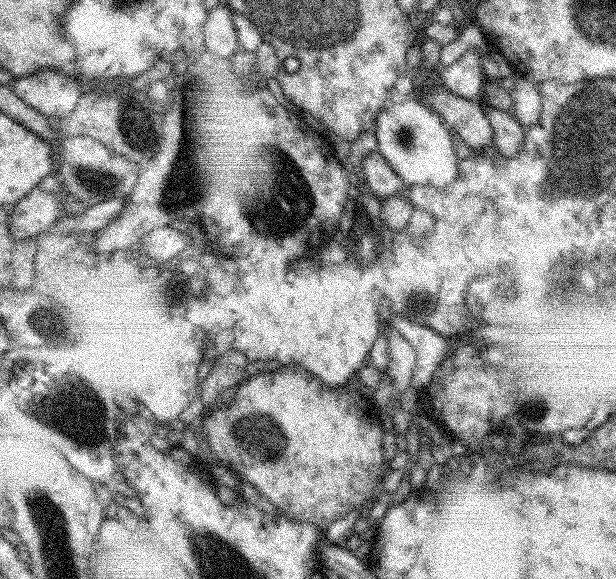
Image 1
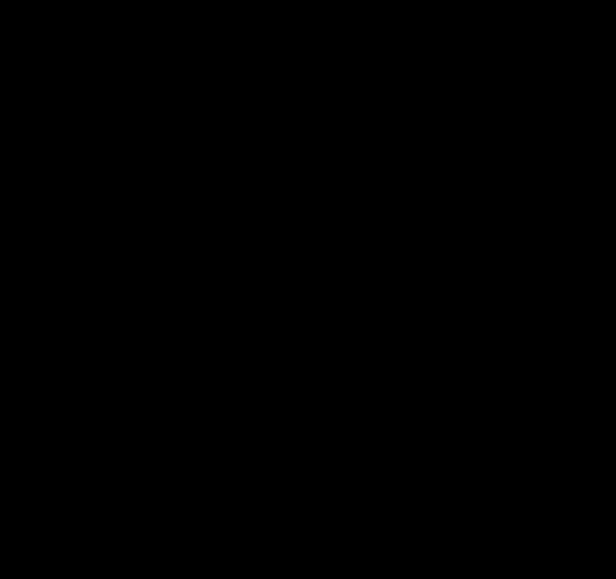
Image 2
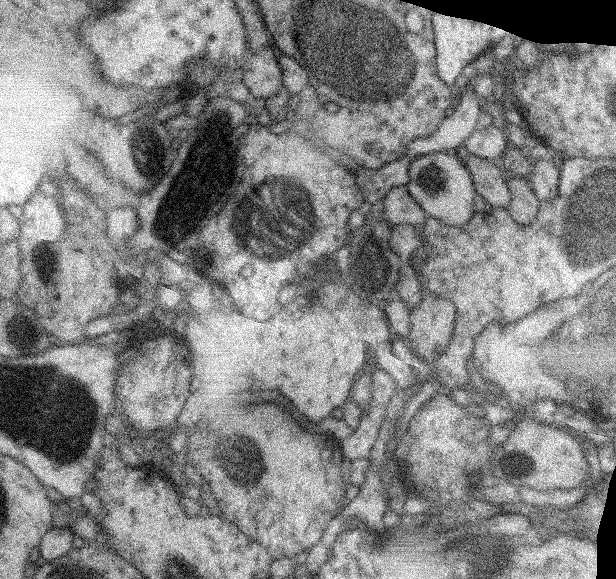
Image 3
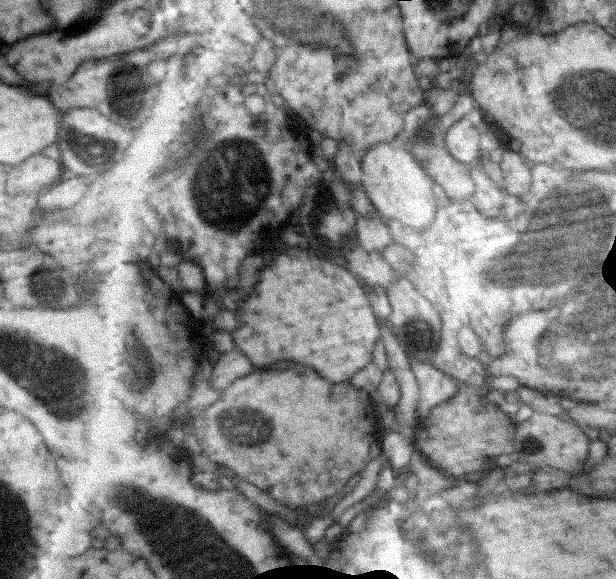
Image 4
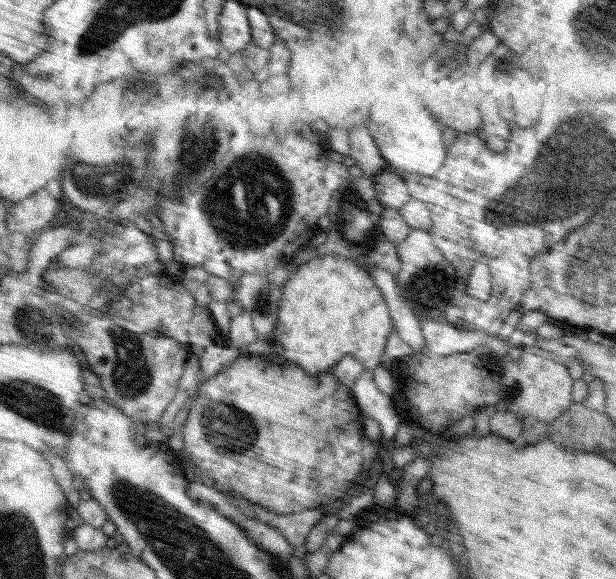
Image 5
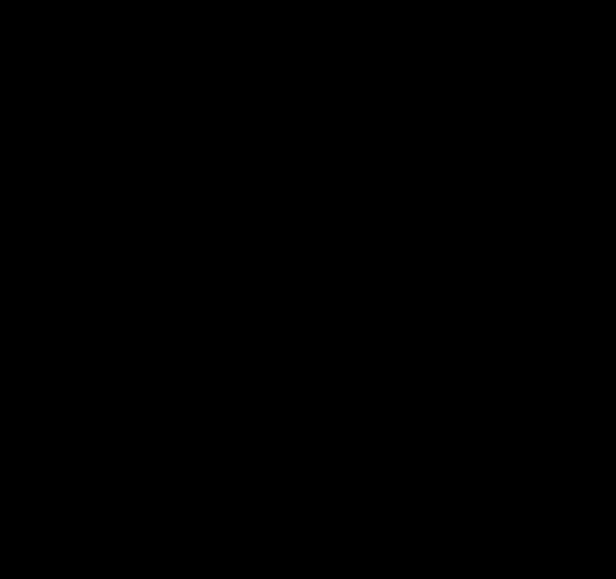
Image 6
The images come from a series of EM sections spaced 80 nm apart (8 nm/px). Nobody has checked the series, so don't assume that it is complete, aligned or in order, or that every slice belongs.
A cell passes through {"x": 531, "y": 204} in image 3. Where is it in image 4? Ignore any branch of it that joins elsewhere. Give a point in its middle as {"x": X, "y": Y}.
{"x": 488, "y": 199}

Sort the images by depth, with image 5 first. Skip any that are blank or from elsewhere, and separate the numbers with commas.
5, 4, 1, 3

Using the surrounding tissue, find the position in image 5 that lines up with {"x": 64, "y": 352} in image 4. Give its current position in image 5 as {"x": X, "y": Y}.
{"x": 55, "y": 382}

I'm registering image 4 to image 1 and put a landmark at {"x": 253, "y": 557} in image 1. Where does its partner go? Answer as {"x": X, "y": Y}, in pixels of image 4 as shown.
{"x": 227, "y": 531}

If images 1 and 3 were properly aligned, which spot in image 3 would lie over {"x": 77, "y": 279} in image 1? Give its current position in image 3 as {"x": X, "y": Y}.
{"x": 55, "y": 290}

